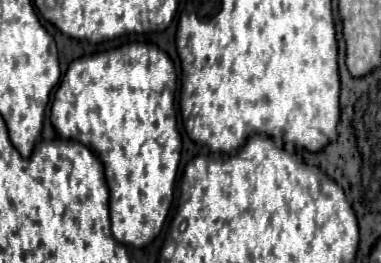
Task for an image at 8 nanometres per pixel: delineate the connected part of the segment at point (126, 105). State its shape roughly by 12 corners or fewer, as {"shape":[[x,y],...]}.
{"shape":[[156,45],[72,61],[50,121],[104,165],[112,235],[148,245],[182,149]]}

